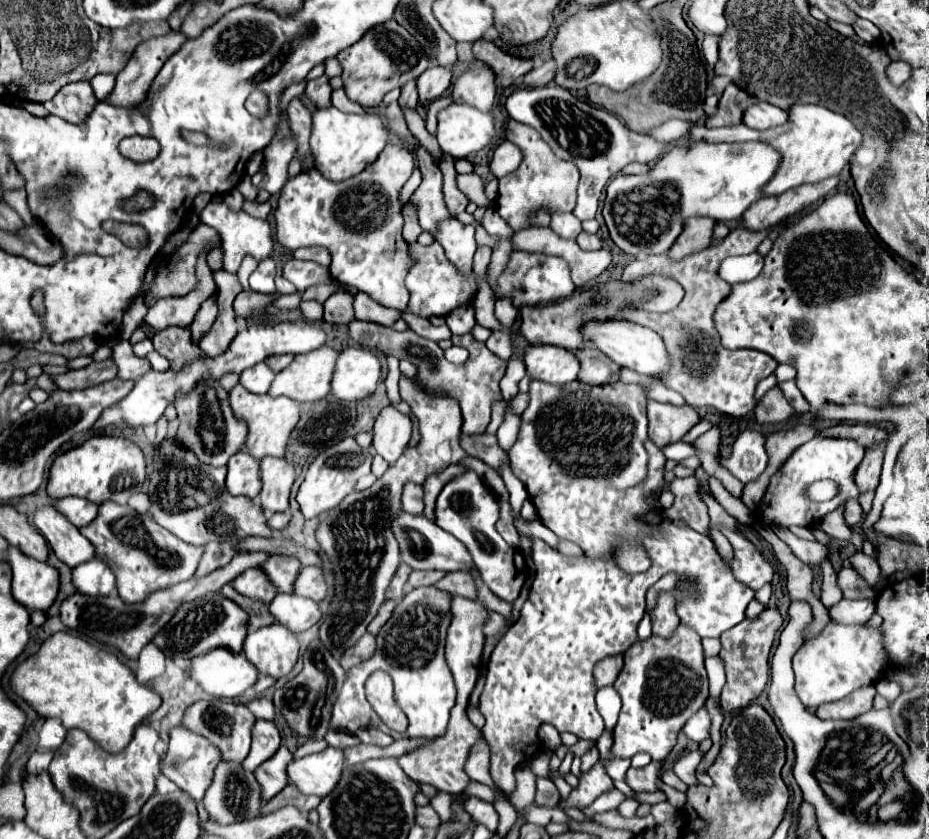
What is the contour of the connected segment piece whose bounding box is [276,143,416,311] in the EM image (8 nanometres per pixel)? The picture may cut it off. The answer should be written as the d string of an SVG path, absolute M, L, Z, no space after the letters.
M388 143L380 157L348 181L326 181L318 169L302 171L284 185L276 209L276 239L286 249L322 245L332 255L332 277L348 287L368 293L384 307L406 309L408 289L404 277L412 267L410 245L402 237L404 215L400 191L414 171L414 153Z

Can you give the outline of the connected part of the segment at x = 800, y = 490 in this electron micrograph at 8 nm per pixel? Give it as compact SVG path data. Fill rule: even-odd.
M812 439L804 445L800 445L786 463L778 469L778 473L770 479L770 485L766 489L766 495L758 507L758 513L764 517L766 523L774 525L802 525L802 527L814 527L824 515L838 509L840 505L848 503L850 499L858 499L860 491L856 491L854 473L860 467L860 461L864 459L864 447L858 445L854 439ZM832 479L840 485L840 495L826 503L814 503L806 497L806 487L814 481Z

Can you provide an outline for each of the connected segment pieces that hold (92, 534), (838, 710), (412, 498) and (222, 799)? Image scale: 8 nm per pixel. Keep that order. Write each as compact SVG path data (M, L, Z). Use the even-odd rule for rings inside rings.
M106 501L100 505L96 521L80 529L80 533L94 545L96 555L108 563L108 567L116 575L116 589L124 603L144 601L144 597L158 589L168 589L180 581L194 577L202 547L188 545L174 537L164 527L156 525L148 513L140 515L126 505L118 505L114 501ZM142 519L142 549L138 547L138 539L134 535L134 523Z
M872 685L860 687L848 697L834 701L834 703L824 703L818 707L816 715L820 719L856 719L858 715L866 713L872 709L872 699L876 695L876 689Z
M406 485L402 493L402 509L408 513L416 513L422 507L422 499L424 499L424 491L418 489L418 485Z
M218 763L216 773L214 773L214 781L208 787L206 795L204 795L204 805L210 813L212 819L220 821L220 823L236 823L236 821L244 821L244 819L254 819L260 815L260 785L256 783L254 775L244 771L240 765L236 763Z

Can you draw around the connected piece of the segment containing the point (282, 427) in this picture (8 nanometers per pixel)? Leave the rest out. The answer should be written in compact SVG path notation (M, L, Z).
M236 385L230 391L230 405L234 409L234 415L248 423L246 447L248 447L252 457L262 459L266 455L272 455L272 457L284 457L286 455L290 433L296 427L296 423L300 421L300 413L302 413L302 409L300 409L302 405L298 401L292 401L290 397L254 395L248 389L244 389L242 385Z

